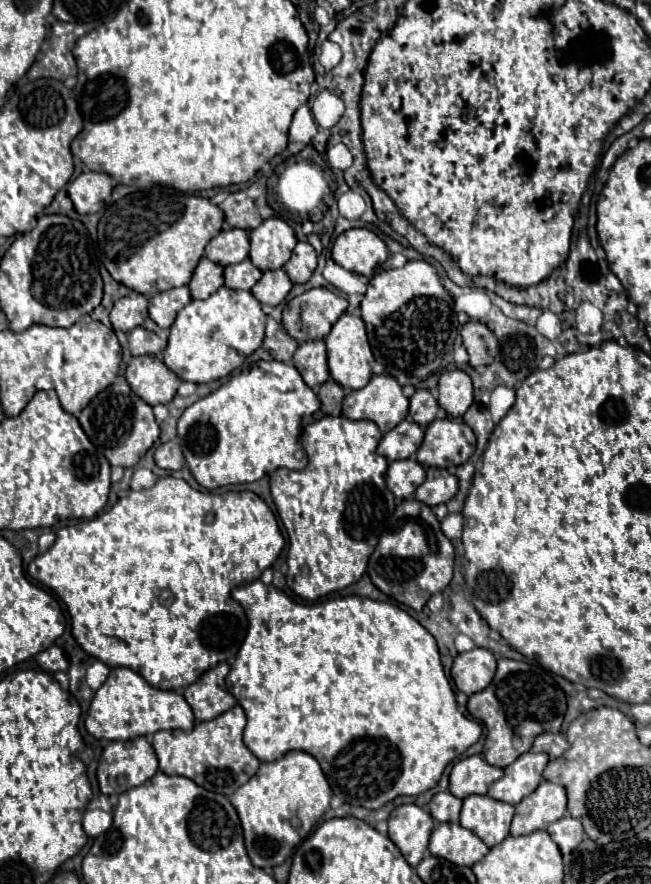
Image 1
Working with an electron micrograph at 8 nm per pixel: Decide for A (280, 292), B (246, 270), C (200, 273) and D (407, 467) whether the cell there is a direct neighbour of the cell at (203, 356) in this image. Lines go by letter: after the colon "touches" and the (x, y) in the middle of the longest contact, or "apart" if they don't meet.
A: touches (257, 299)
B: touches (236, 288)
C: touches (209, 295)
D: apart

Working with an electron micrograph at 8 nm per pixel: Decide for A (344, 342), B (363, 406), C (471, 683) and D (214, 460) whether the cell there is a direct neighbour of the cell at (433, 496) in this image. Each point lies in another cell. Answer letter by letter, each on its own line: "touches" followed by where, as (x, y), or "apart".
A: apart
B: apart
C: apart
D: apart

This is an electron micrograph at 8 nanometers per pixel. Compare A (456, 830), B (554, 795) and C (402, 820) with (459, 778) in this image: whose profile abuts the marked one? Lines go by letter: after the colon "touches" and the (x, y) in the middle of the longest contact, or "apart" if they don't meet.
A: apart
B: apart
C: apart

